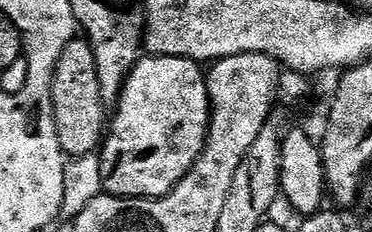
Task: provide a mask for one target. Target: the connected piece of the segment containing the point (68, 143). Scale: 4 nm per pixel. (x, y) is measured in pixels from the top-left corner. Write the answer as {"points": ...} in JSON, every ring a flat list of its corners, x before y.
{"points":[[75,38,64,46,60,62,53,68,56,78,50,82,56,134,67,157,88,156,99,151,104,140,104,129,108,124,108,106,100,94,100,78,96,75,96,54,89,40]]}

